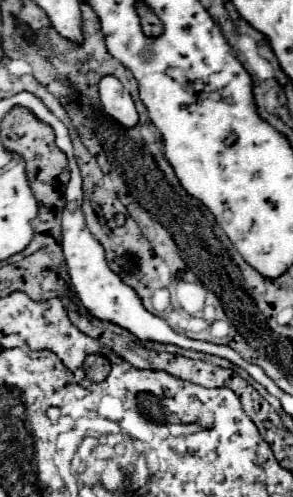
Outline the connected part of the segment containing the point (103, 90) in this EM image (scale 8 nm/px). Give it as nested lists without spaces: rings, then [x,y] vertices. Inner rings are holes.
[[[105,75],[99,81],[99,99],[103,111],[115,121],[119,121],[123,127],[131,129],[139,123],[139,113],[133,105],[133,99],[119,79]]]

